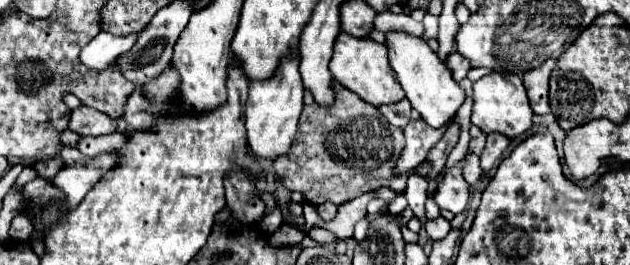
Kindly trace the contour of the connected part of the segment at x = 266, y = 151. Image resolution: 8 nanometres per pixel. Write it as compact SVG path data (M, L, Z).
M298 54L296 58L288 58L288 62L280 66L280 74L276 74L272 82L250 84L250 96L246 102L246 140L254 156L276 160L278 156L288 154L292 140L296 136L298 116L302 112L302 96L304 86L298 72Z

